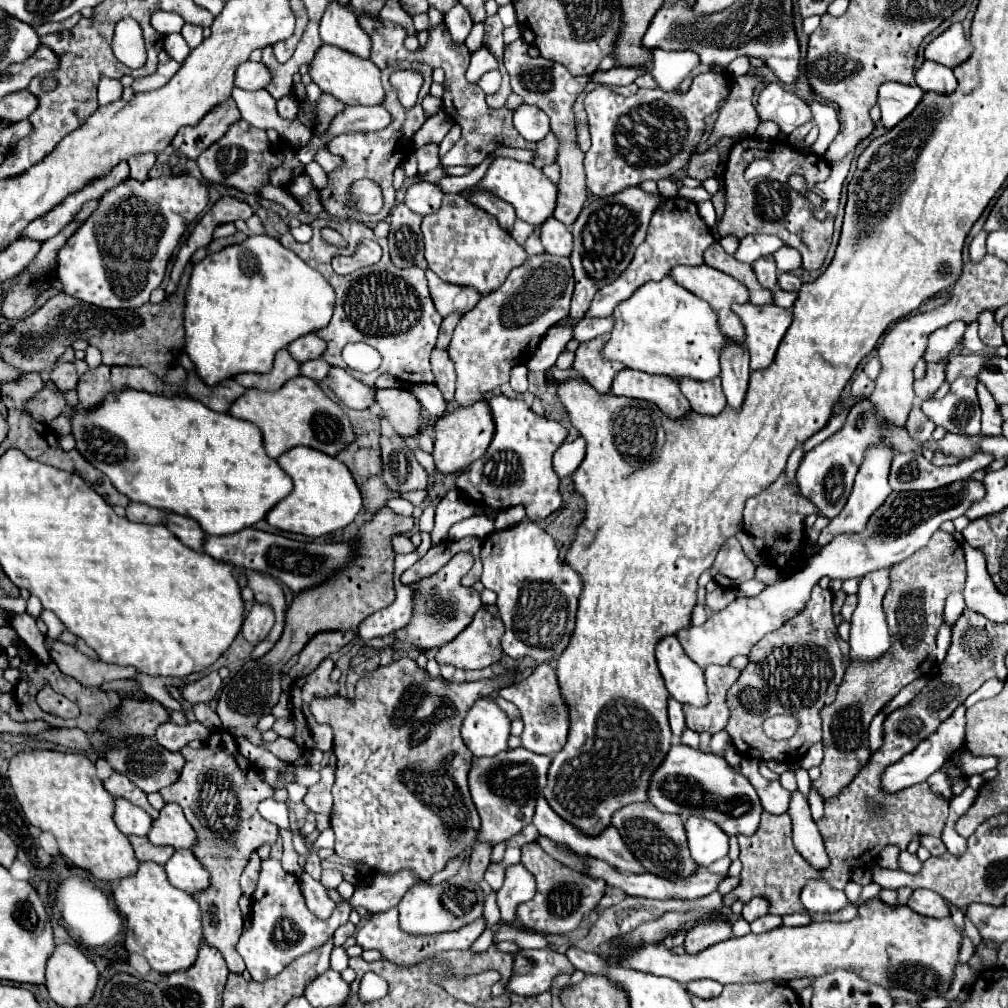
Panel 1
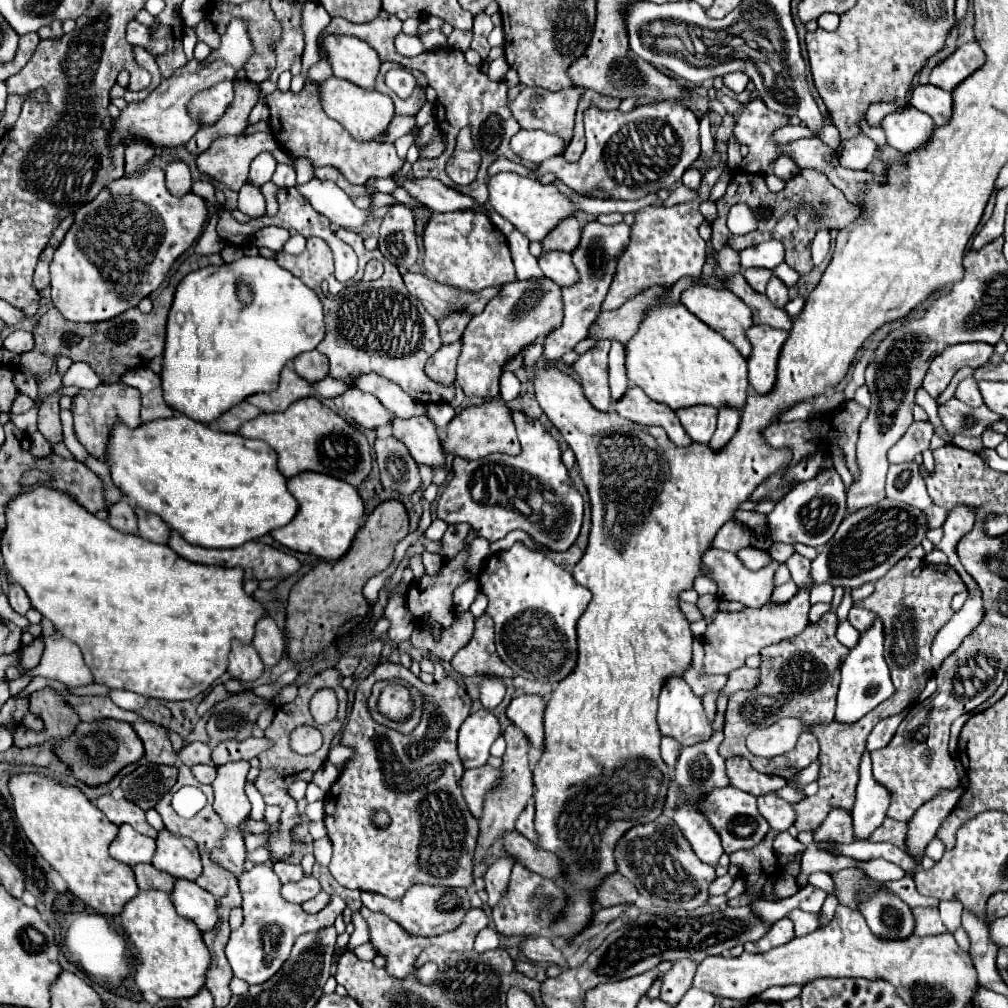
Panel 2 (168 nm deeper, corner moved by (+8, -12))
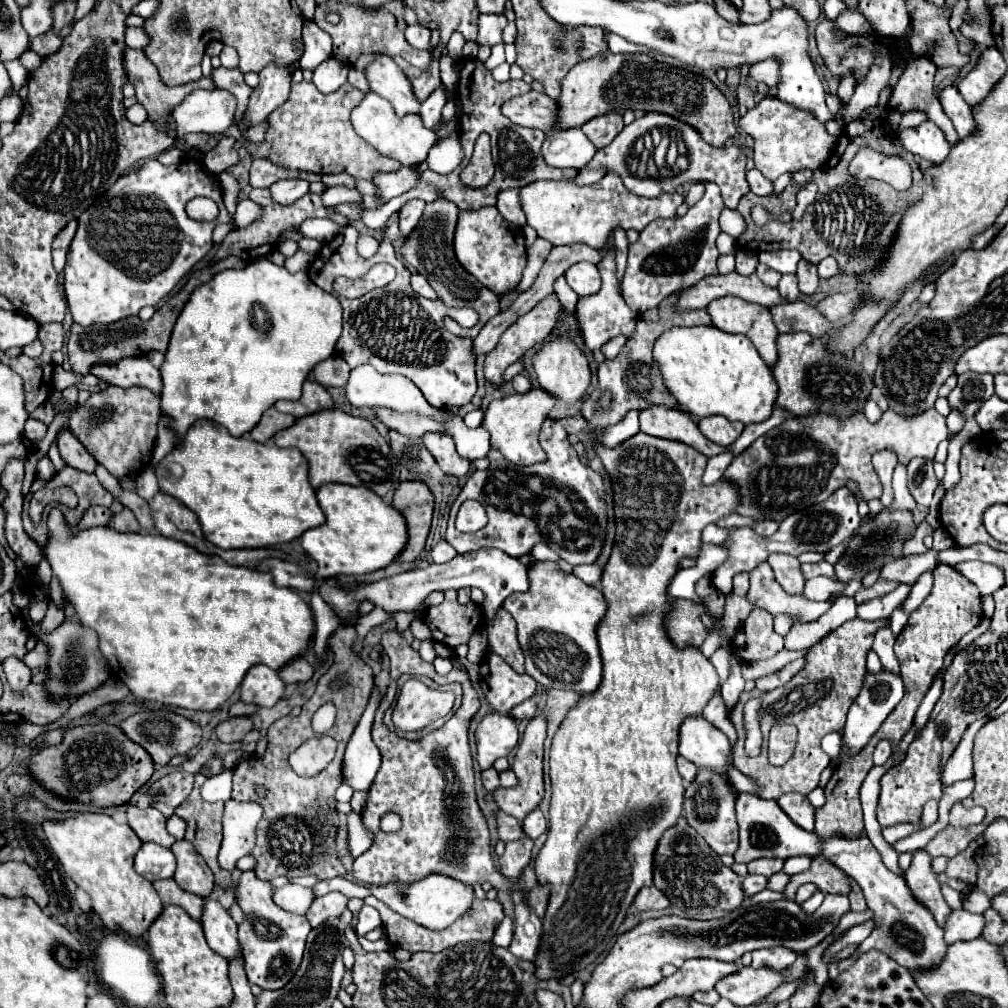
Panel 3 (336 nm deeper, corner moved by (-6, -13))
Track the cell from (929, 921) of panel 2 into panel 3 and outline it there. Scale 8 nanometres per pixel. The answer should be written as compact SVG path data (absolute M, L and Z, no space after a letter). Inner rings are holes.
M965 909L953 911L945 925L945 941L951 945L955 941L971 941L981 937L985 929L985 917L967 913Z

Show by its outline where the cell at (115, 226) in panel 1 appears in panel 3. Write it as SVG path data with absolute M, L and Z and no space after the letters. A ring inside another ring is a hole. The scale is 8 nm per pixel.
M183 157L179 165L169 167L161 165L157 159L143 161L137 171L119 177L119 181L115 181L115 185L111 185L111 189L107 189L107 193L95 205L91 205L91 209L81 213L77 223L77 233L67 253L63 285L75 323L89 327L95 323L113 323L137 315L137 311L145 305L155 307L183 279L183 275L189 273L191 267L209 253L211 233L215 225L233 225L235 219L231 213L227 213L223 205L223 189L217 177L209 173L201 161L193 157ZM195 197L213 199L219 205L219 217L211 223L189 219L185 213L185 205Z

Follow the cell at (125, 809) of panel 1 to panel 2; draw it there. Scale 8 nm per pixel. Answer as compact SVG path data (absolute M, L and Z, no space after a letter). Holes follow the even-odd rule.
M121 824L117 838L109 846L109 852L115 860L125 862L125 864L151 862L153 852L155 852L155 840L129 828L129 824L127 826Z

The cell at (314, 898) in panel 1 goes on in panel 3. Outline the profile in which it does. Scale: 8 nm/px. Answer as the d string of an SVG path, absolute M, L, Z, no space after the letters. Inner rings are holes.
M327 893L319 899L315 899L311 903L311 907L307 909L307 917L309 917L309 923L313 927L317 927L321 921L325 921L327 917L333 917L333 915L339 915L343 909L347 907L347 897L343 893Z

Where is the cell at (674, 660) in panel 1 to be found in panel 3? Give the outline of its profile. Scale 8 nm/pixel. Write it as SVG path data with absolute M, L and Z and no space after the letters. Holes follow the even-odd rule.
M689 717L681 725L679 755L691 761L697 769L711 769L729 781L731 743L723 731L703 717Z

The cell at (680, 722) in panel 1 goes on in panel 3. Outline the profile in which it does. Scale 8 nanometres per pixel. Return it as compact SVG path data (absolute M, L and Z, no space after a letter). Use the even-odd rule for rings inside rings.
M677 757L677 765L679 765L679 773L681 773L683 781L685 781L685 783L691 783L691 781L695 779L695 775L697 775L695 765L691 765L691 763L689 763L687 759L683 759L683 757Z

